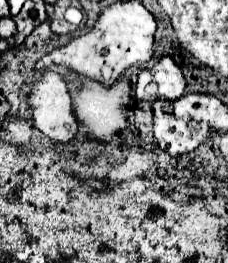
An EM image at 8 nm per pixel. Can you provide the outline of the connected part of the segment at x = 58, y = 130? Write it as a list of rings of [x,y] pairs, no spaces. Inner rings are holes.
[[[43,72],[43,78],[33,84],[29,104],[33,108],[33,122],[45,136],[63,144],[75,140],[79,120],[75,116],[67,84],[57,72]]]

